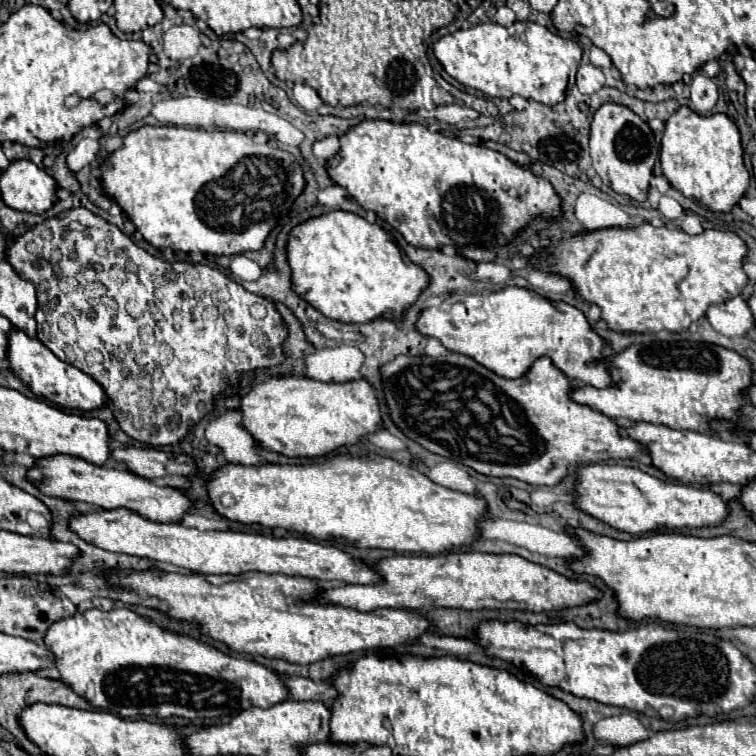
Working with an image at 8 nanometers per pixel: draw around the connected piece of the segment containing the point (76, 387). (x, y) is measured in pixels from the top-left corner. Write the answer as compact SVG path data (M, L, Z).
M12 330L8 334L8 352L6 360L10 366L10 372L20 378L36 396L42 396L44 400L58 404L62 408L76 408L76 410L96 410L102 408L106 398L106 392L100 388L98 382L94 382L88 374L80 372L68 362L58 360L38 338L30 338L20 330Z

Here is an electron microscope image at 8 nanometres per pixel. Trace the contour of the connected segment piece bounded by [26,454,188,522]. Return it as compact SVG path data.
M54 454L38 458L32 468L26 472L26 480L34 482L42 494L56 496L74 502L88 502L100 508L126 508L148 520L158 522L176 522L188 510L188 498L170 486L156 486L128 470L118 470L110 466L96 466L82 458Z

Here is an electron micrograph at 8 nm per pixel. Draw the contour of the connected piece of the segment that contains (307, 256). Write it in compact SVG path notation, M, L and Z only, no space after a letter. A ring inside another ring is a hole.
M332 210L296 224L288 234L286 252L292 270L292 290L310 306L320 310L326 318L338 322L370 322L386 312L388 318L400 318L402 312L412 306L420 292L428 286L428 274L408 260L404 250L398 248L384 228L344 210Z

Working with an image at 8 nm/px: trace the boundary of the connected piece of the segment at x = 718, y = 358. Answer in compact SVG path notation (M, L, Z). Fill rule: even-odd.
M652 342L652 344L632 344L628 346L626 350L622 350L620 354L616 356L610 356L608 358L608 372L612 376L612 386L608 388L594 388L594 386L574 386L572 392L570 392L570 398L578 404L584 404L584 406L590 406L592 410L598 410L602 412L604 416L608 418L626 418L626 420L634 420L634 422L650 422L650 424L664 424L664 426L670 426L670 428L684 428L684 430L698 430L698 432L708 432L708 420L712 418L724 418L724 420L730 420L730 422L738 422L740 418L740 402L744 400L742 396L742 390L748 388L752 384L752 370L750 370L750 364L746 358L742 358L740 354L736 354L734 350L728 350L728 348L722 348L722 346L716 346L716 344L700 344L700 342Z

